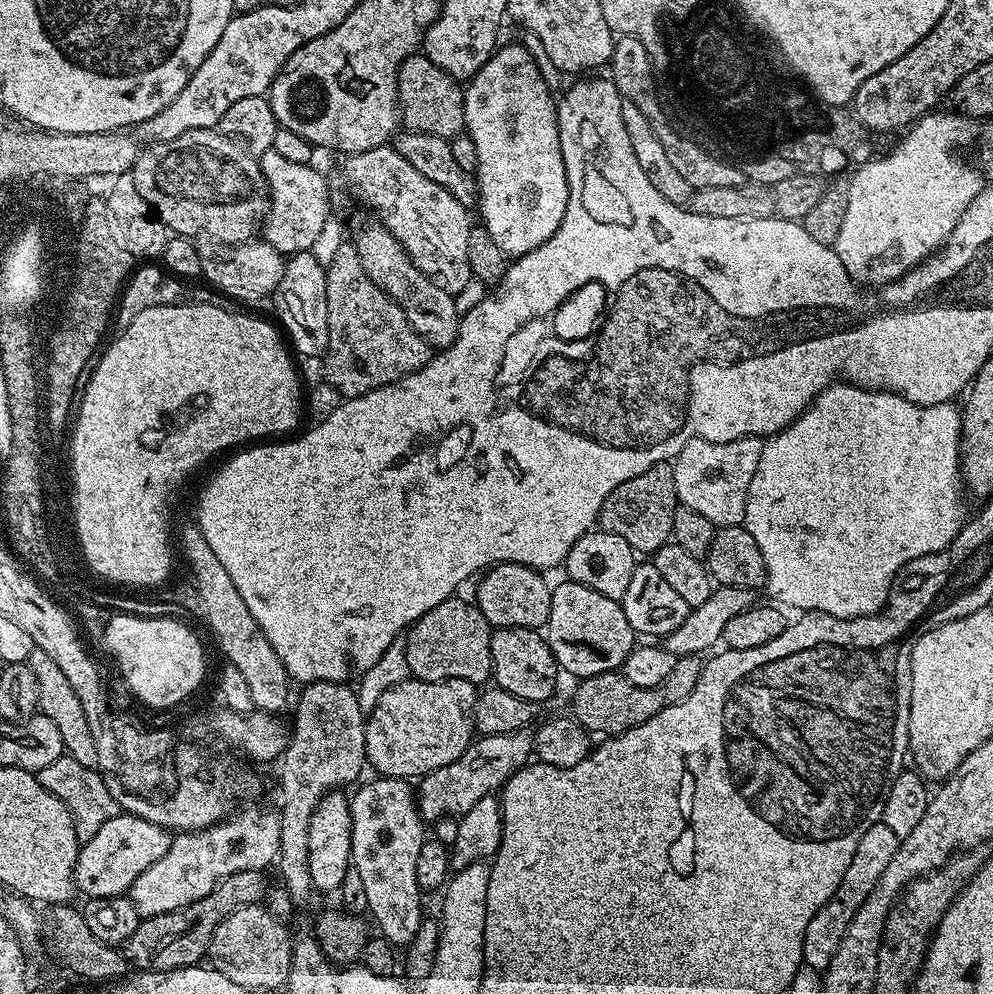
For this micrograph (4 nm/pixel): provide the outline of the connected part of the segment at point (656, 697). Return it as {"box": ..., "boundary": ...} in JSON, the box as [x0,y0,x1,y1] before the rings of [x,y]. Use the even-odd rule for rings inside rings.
{"box":[572,655,702,737],"boundary":[[[699,655],[681,656],[674,666],[674,674],[658,682],[658,686],[634,686],[634,682],[626,682],[623,671],[603,672],[591,678],[579,681],[576,693],[572,696],[572,719],[578,721],[589,734],[604,732],[605,737],[617,736],[619,732],[630,730],[634,726],[642,726],[649,718],[654,718],[658,710],[666,710],[666,706],[674,706],[674,702],[682,702],[700,677],[702,660]]]}

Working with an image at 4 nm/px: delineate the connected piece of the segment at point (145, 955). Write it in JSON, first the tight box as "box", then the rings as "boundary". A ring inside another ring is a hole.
{"box":[122,869,270,972],"boundary":[[[261,869],[230,874],[230,878],[216,885],[214,890],[210,890],[210,894],[206,894],[206,898],[198,898],[198,902],[190,902],[190,906],[179,908],[170,914],[141,919],[138,930],[134,930],[134,934],[130,934],[130,938],[122,945],[125,961],[141,972],[165,972],[201,963],[207,957],[210,938],[214,930],[218,930],[220,923],[234,914],[234,910],[260,904],[265,899],[270,884],[264,881],[264,875]]]}

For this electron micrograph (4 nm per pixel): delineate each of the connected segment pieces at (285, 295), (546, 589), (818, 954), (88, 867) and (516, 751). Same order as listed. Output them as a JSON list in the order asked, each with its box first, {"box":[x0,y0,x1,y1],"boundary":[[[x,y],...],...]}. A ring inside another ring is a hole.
[{"box":[274,250,328,358],"boundary":[[[309,250],[293,252],[287,257],[282,282],[278,282],[274,301],[276,300],[276,308],[280,311],[279,323],[282,328],[284,323],[283,331],[291,347],[304,356],[320,358],[328,349],[328,319],[326,318],[325,265],[315,256],[316,254],[315,251]]]},{"box":[474,564,553,629],"boundary":[[[494,564],[479,577],[480,585],[476,588],[474,603],[482,610],[486,622],[493,629],[497,628],[534,628],[543,629],[550,618],[550,598],[553,585],[544,581],[543,571],[527,568],[524,564]]]},{"box":[802,822,901,970],"boundary":[[[883,822],[870,826],[870,830],[866,830],[862,838],[858,838],[858,850],[854,850],[854,858],[850,858],[850,866],[846,866],[846,874],[842,874],[842,882],[838,882],[838,890],[830,898],[830,902],[826,902],[826,906],[822,906],[818,914],[810,918],[810,926],[806,926],[806,938],[802,942],[805,964],[819,970],[827,968],[854,914],[858,914],[862,902],[866,902],[878,878],[882,878],[882,870],[890,866],[890,858],[894,858],[900,842],[901,837],[896,836],[894,830],[890,830],[890,826],[886,826]]]},{"box":[74,814,172,898],"boundary":[[[127,814],[110,818],[110,822],[106,822],[106,826],[102,826],[94,838],[90,838],[90,842],[80,846],[74,870],[77,889],[85,892],[83,895],[88,898],[125,895],[131,889],[134,878],[138,878],[142,870],[154,866],[154,862],[158,862],[158,858],[170,850],[172,838],[171,831],[146,818]]]},{"box":[418,731,534,822],"boundary":[[[531,731],[507,732],[497,736],[480,736],[473,739],[454,762],[442,766],[438,770],[428,772],[418,784],[418,807],[425,821],[435,822],[440,816],[455,816],[466,814],[478,798],[499,793],[505,782],[519,768],[529,763],[534,752],[534,736]],[[529,756],[529,757],[528,757]]]}]

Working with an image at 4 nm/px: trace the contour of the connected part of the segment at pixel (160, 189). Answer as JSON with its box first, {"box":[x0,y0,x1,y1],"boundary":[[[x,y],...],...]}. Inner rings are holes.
{"box":[130,128,268,244],"boundary":[[[195,128],[173,140],[162,140],[153,143],[148,148],[145,147],[141,151],[140,157],[134,162],[130,174],[134,178],[134,186],[138,190],[138,194],[142,194],[142,198],[146,198],[146,202],[151,206],[152,211],[159,216],[160,221],[167,226],[169,233],[178,236],[187,236],[189,238],[204,236],[200,238],[211,238],[218,244],[247,244],[255,237],[252,236],[255,232],[257,235],[261,231],[264,217],[268,214],[268,183],[260,169],[259,159],[251,156],[243,144],[237,142],[233,137],[224,135],[223,132],[216,128]]]}

